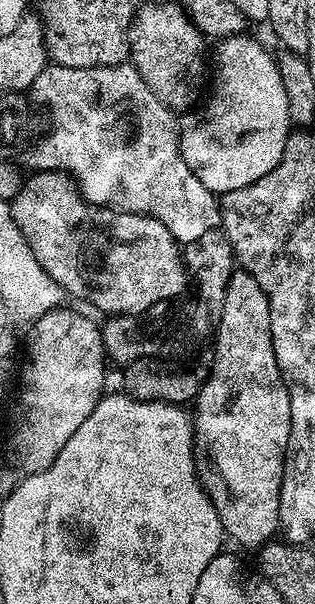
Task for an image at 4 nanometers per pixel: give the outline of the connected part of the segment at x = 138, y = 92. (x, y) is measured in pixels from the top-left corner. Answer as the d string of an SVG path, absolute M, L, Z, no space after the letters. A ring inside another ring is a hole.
M130 62L89 69L49 65L37 81L33 81L29 95L51 114L51 132L40 143L30 144L27 163L32 172L65 171L90 203L161 221L181 245L194 245L205 233L220 230L220 200L215 192L205 189L205 185L197 181L197 173L185 165L179 148L179 123L174 119L172 108L153 97L153 89L145 85L141 73L137 73Z

